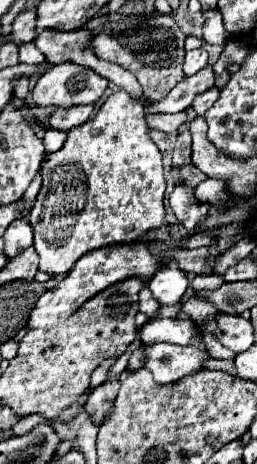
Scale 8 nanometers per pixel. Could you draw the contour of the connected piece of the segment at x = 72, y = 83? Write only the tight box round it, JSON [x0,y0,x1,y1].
[31,62,107,108]

